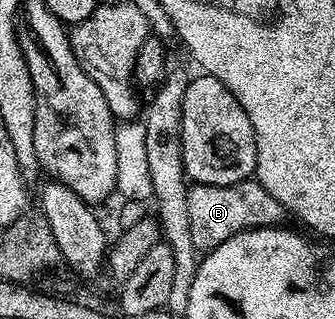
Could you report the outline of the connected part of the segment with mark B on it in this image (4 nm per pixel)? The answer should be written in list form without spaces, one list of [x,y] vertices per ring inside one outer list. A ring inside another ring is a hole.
[[[253,177],[242,182],[227,186],[200,186],[189,187],[189,203],[191,218],[191,240],[199,252],[215,250],[224,240],[236,236],[245,230],[259,230],[265,226],[282,226],[288,211]]]

